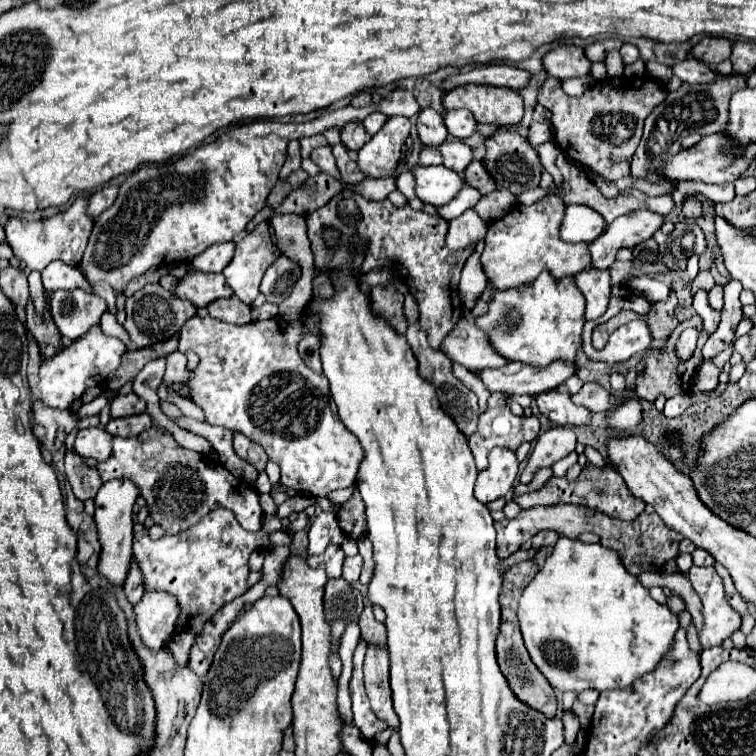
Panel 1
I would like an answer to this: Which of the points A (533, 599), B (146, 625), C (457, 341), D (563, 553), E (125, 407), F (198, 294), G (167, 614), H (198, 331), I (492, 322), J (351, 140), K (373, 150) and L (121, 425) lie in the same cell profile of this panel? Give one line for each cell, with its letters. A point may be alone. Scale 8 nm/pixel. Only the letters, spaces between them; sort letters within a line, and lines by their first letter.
A D
B G
C
E
F
H
I
J
K
L

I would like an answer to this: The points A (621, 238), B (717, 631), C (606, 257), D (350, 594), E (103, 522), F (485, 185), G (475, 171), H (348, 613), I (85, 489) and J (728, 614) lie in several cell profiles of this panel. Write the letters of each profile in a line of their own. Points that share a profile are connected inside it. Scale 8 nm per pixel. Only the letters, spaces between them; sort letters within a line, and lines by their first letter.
A C
B J
D H
E
F G
I

